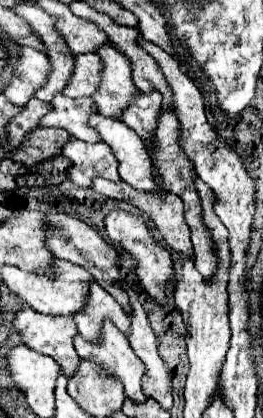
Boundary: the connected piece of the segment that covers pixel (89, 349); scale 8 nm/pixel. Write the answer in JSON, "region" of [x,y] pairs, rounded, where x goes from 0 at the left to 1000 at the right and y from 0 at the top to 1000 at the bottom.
{"region":[[[399,763],[384,778],[376,811],[361,821],[316,816],[293,797],[278,825],[300,854],[354,859],[384,868],[414,892],[445,897],[475,921],[475,950],[506,959],[551,959],[544,945],[544,864],[506,844],[483,821],[483,806],[437,782],[430,768]]]}

